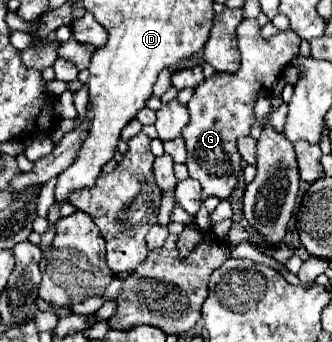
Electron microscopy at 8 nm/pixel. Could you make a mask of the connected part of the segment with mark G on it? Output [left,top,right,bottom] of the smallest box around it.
[182,20,300,200]

